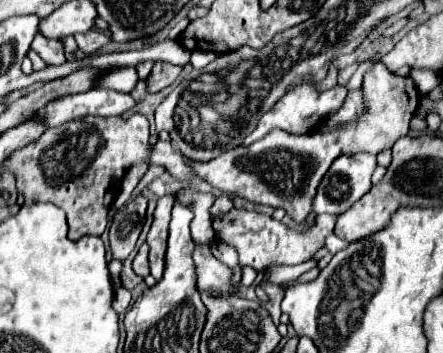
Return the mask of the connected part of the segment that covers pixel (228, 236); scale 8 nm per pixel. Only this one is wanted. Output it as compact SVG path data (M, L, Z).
M233 209L221 217L215 217L213 229L215 229L217 239L223 239L225 243L233 245L239 251L241 265L251 265L257 271L261 271L261 269L267 269L271 263L297 265L297 263L309 261L325 245L325 239L333 233L335 223L337 223L337 215L317 215L311 227L293 229L267 215L261 215L255 211Z

